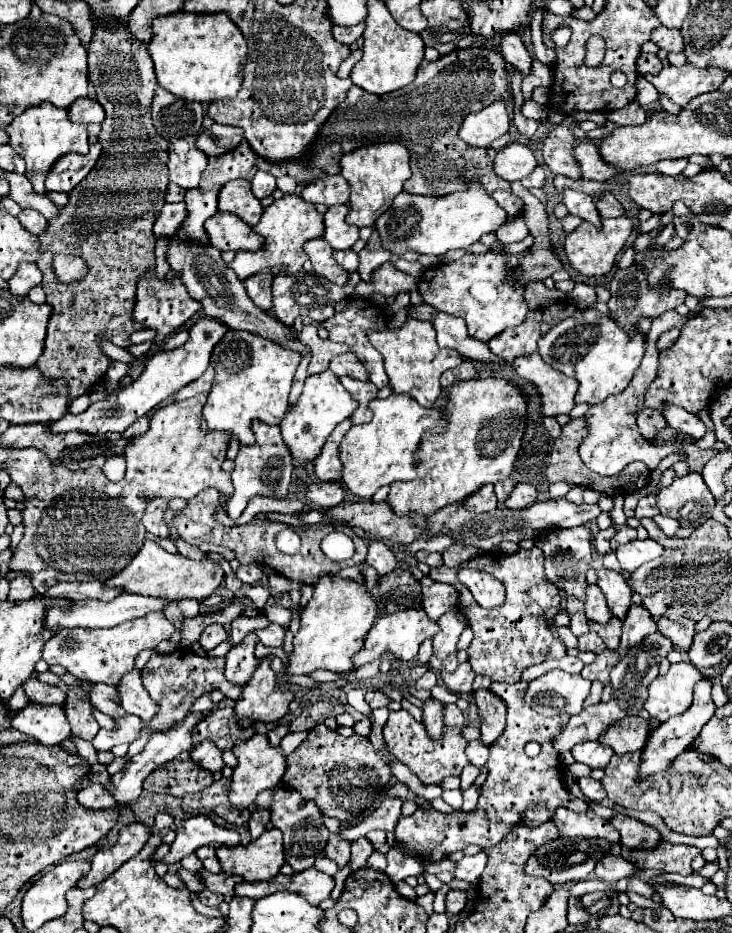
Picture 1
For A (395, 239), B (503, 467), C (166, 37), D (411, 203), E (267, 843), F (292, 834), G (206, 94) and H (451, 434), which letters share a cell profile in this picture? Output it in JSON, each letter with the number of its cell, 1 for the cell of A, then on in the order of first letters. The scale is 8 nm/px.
{"A":1,"B":2,"C":3,"D":1,"E":4,"F":5,"G":3,"H":2}

